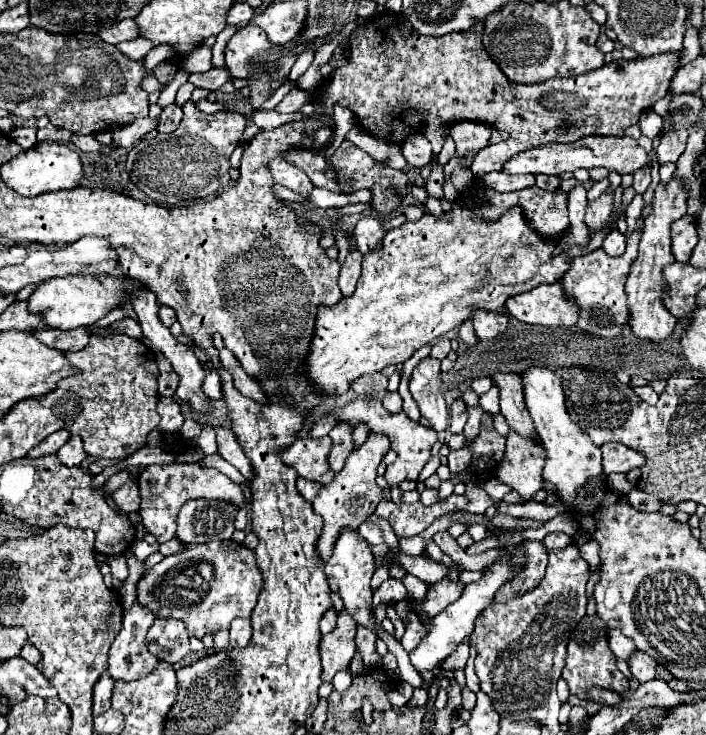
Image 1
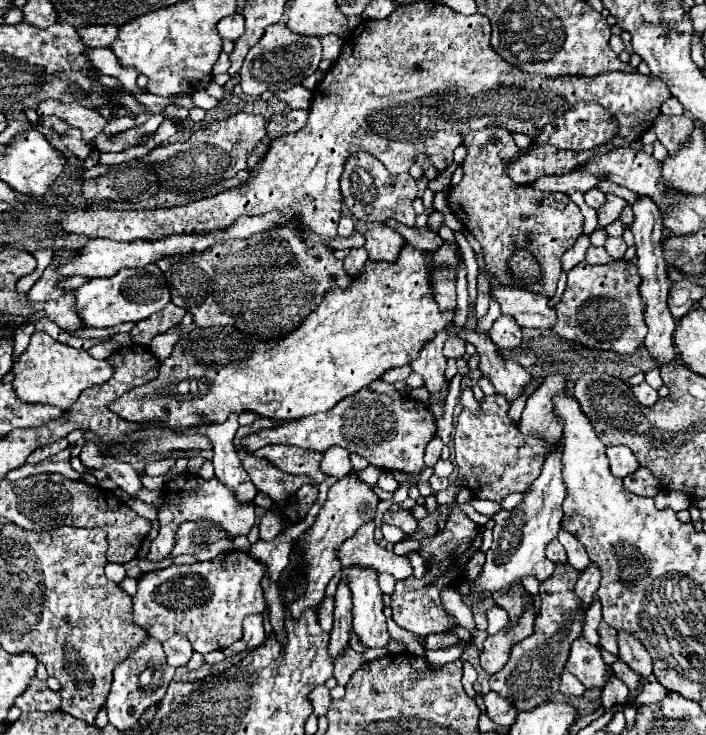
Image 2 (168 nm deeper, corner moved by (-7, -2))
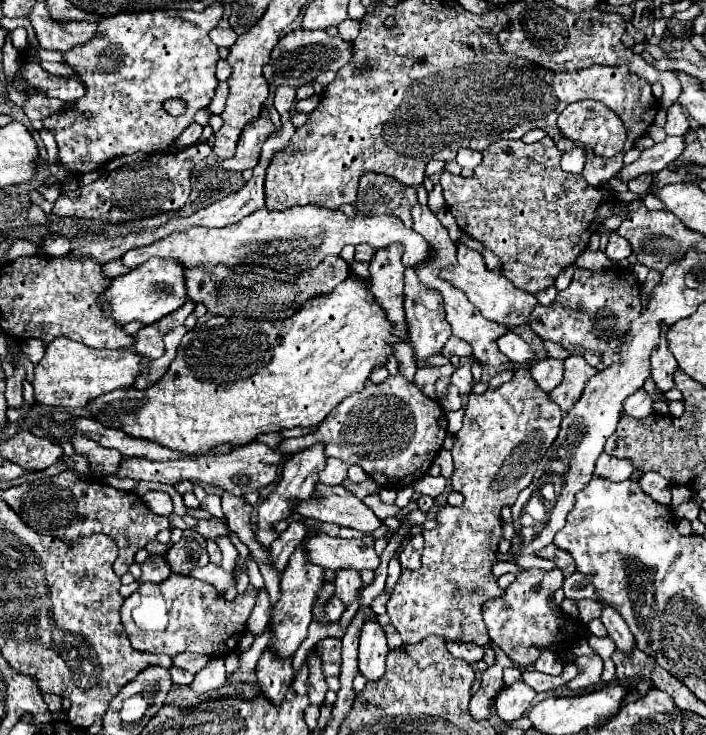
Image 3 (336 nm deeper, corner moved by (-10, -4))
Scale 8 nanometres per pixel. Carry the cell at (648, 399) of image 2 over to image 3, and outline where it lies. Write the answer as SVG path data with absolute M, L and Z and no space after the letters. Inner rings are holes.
M640 389L634 395L630 395L624 401L624 413L630 415L630 417L636 417L636 419L648 417L652 413L652 399L650 399L650 395L644 389Z

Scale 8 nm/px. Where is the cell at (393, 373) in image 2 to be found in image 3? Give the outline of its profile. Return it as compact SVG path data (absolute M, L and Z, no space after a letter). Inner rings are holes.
M448 363L444 367L424 367L424 369L416 369L416 377L414 377L414 383L424 389L424 393L430 393L432 397L436 397L434 393L434 383L440 379L440 377L452 377L454 373L454 365Z

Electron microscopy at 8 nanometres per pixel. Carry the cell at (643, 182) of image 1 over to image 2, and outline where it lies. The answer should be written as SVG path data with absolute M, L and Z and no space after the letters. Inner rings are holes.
M639 195L639 199L631 205L633 209L633 225L631 231L635 235L635 247L637 247L637 267L639 267L639 275L641 275L641 295L643 295L643 303L645 303L645 311L647 311L647 327L649 333L645 337L645 345L649 349L649 353L665 363L665 359L673 359L675 349L673 349L673 333L675 333L675 319L667 307L667 297L669 297L669 289L671 285L667 283L667 271L665 271L665 259L659 247L659 239L661 239L661 211L655 205L653 199L649 199L647 195Z

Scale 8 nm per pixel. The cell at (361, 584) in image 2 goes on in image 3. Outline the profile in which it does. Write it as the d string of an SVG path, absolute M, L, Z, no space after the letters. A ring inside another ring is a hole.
M366 621L362 627L358 651L358 671L366 677L366 681L380 681L384 677L388 651L386 635L378 621Z

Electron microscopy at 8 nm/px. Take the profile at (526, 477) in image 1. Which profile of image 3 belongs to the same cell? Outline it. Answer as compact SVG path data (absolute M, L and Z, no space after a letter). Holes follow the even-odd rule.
M570 355L564 361L562 385L558 385L558 389L550 391L550 399L554 403L558 403L562 407L562 411L566 413L570 409L570 405L574 405L574 401L582 395L582 389L584 389L586 381L594 373L598 373L598 369L590 367L586 363L586 359L582 359L582 355Z

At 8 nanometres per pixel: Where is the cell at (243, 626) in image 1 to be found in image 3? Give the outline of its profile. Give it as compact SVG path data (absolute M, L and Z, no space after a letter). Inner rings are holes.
M260 589L260 591L258 591L258 599L256 599L256 605L254 605L254 609L252 609L252 613L250 613L250 619L248 619L248 623L246 623L248 631L250 631L254 637L264 633L264 629L266 629L266 625L268 625L270 609L272 609L270 605L272 605L272 603L270 603L270 597L268 597L266 589Z

